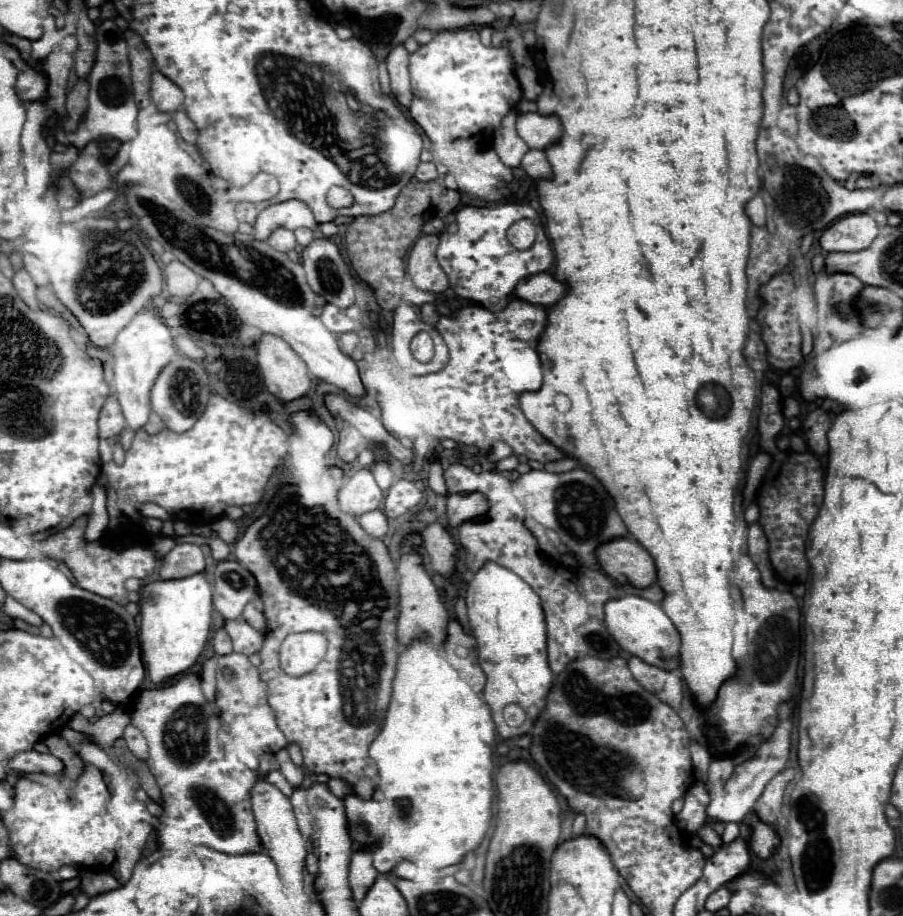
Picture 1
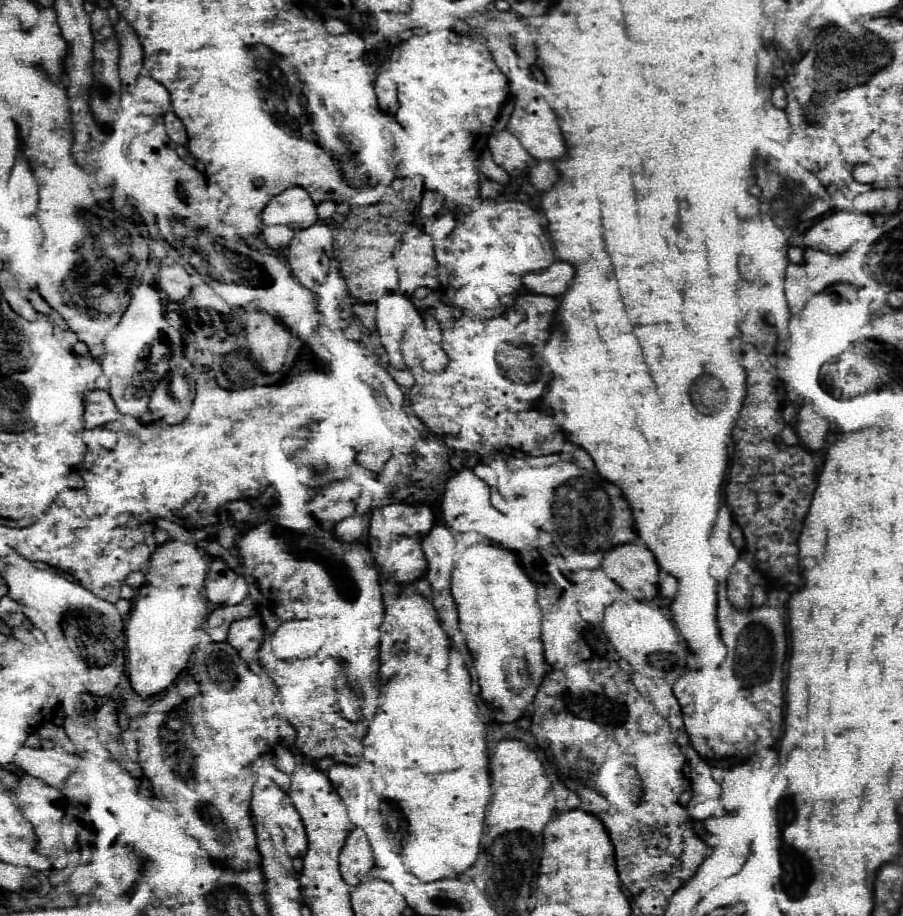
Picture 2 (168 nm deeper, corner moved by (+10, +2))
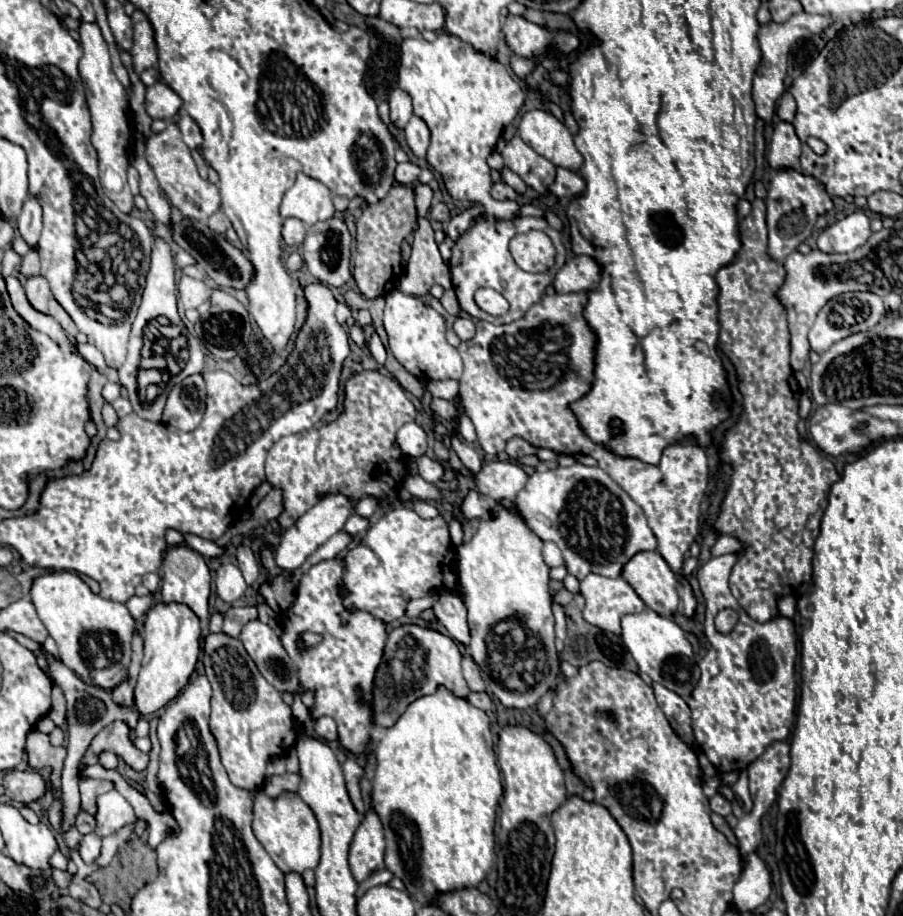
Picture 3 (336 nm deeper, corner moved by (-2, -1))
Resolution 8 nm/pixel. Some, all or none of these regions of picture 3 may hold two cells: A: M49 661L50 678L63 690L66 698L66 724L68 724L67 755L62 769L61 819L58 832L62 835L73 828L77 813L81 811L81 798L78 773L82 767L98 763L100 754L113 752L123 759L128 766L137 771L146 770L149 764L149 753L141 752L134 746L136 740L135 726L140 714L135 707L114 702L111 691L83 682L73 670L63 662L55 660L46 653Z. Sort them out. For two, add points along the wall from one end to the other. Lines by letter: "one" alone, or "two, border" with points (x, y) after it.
A: two, border (133, 742), (122, 721), (110, 721), (90, 740), (81, 755), (81, 767)

